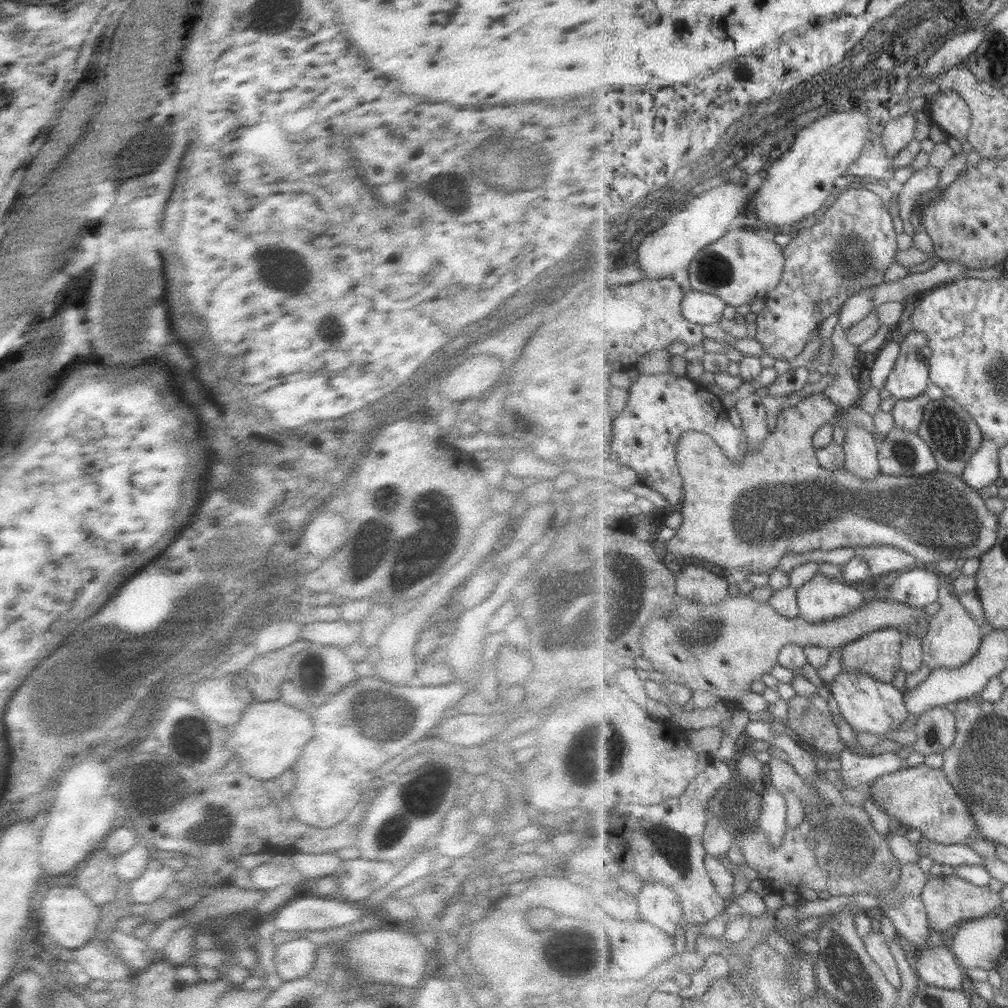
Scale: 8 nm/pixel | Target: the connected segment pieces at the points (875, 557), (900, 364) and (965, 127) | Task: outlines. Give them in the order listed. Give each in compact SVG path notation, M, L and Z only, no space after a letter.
M894 546L858 547L856 554L870 561L871 582L878 582L878 578L889 572L906 572L921 566L916 556Z
M913 329L902 342L902 352L887 378L885 387L896 399L922 396L931 382L931 366L923 361L922 348L928 346L928 333Z
M940 90L935 100L928 104L927 111L933 124L940 125L948 135L959 142L968 142L974 126L971 106L956 90Z

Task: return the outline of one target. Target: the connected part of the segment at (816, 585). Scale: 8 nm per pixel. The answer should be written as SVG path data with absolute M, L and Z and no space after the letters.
M820 572L799 588L800 617L815 623L831 621L853 614L869 597L862 586L852 588L842 578Z

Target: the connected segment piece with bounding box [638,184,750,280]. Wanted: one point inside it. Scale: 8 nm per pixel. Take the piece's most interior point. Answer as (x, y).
(674, 247)

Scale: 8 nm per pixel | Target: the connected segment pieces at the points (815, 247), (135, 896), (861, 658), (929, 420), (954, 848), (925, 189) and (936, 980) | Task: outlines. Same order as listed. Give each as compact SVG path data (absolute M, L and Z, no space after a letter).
M858 186L856 190L848 190L848 192L844 192L844 194L838 198L838 202L836 202L828 212L826 212L826 216L824 216L824 220L822 220L822 222L818 222L816 226L804 228L798 236L795 236L792 243L790 243L790 246L785 248L787 264L785 265L783 280L778 287L776 287L776 290L771 292L765 302L765 309L757 316L756 323L758 331L756 339L762 344L766 353L774 356L774 358L778 360L782 359L790 362L795 358L798 358L798 356L804 352L804 348L810 344L810 341L813 338L816 338L816 331L821 328L822 322L824 322L826 318L830 318L832 314L840 314L846 302L848 302L848 300L850 300L854 295L864 291L864 289L881 285L885 282L884 275L886 274L886 270L888 270L894 262L899 263L900 251L902 250L898 248L898 234L896 233L896 230L894 230L894 214L889 206L884 204L878 193L876 194L873 188L868 190L866 186Z
M152 860L146 872L132 882L132 888L130 888L132 902L150 904L158 900L174 880L176 880L176 872L168 864L164 864L162 860Z
M896 627L880 628L841 648L843 671L864 671L893 683L902 670L906 632Z
M946 396L943 399L932 401L927 406L924 422L917 433L931 443L941 470L960 477L963 477L968 464L984 444L984 431L976 419L953 398Z
M923 837L917 847L944 868L955 866L983 866L986 867L984 859L973 847L964 844L940 844Z
M930 163L928 166L916 171L910 181L903 185L903 189L898 194L900 209L900 216L904 221L905 232L916 239L916 229L912 225L910 218L912 218L912 206L916 198L932 192L932 190L938 190L940 184L940 174L942 174L940 168L932 166Z
M948 946L918 951L912 962L921 984L961 990L966 982L966 968Z

